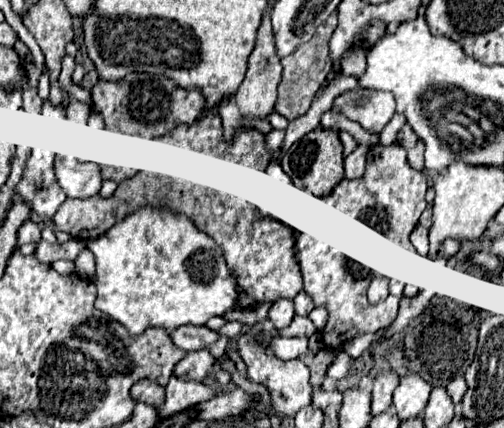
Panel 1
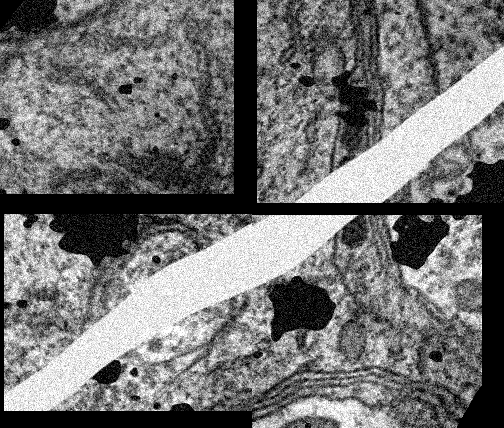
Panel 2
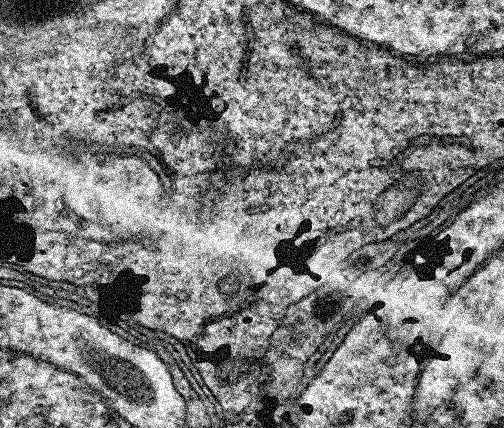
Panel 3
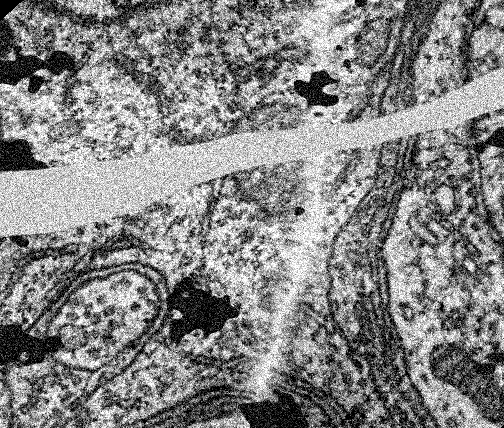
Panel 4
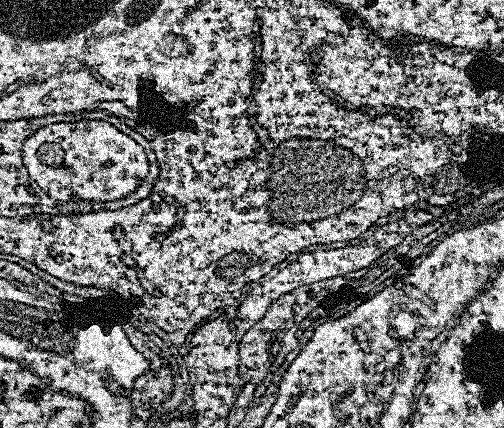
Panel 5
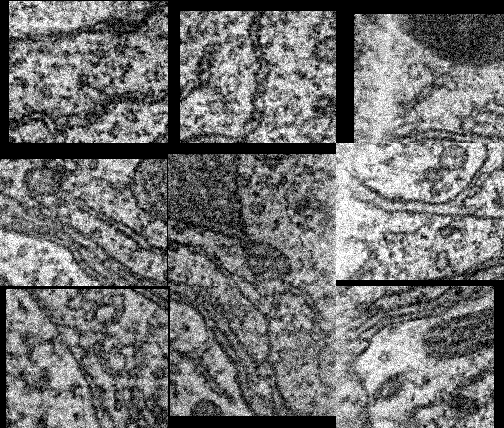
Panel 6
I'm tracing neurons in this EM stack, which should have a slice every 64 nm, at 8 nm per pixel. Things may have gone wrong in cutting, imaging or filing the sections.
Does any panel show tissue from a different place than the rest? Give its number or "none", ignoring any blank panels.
1

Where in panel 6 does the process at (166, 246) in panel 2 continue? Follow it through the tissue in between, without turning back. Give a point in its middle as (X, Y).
(402, 164)

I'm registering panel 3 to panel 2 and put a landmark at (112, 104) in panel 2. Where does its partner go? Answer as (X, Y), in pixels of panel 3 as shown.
(241, 79)

